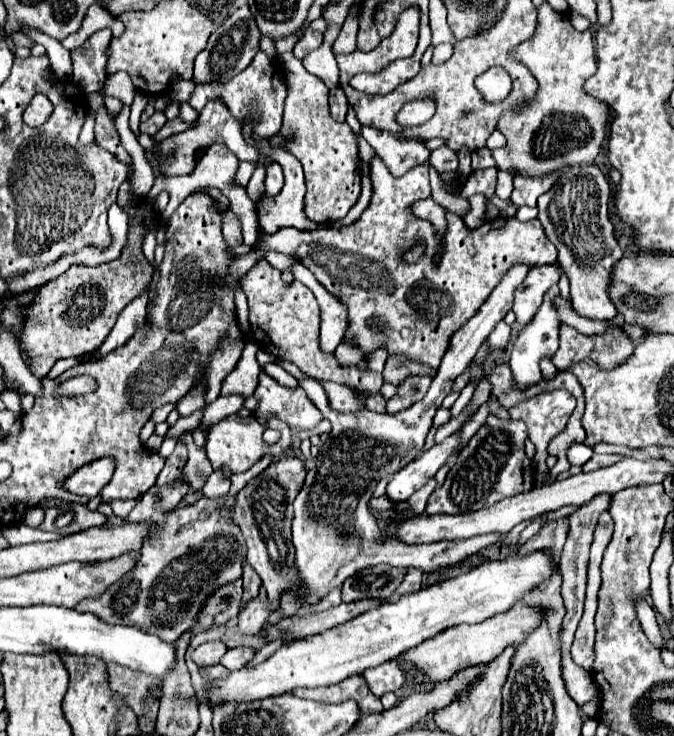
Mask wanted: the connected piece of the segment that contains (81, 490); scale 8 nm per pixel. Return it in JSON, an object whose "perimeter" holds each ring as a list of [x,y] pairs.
{"perimeter":[[[104,457],[81,467],[75,474],[63,480],[61,488],[77,496],[97,496],[101,488],[110,481],[115,469],[112,458]]]}

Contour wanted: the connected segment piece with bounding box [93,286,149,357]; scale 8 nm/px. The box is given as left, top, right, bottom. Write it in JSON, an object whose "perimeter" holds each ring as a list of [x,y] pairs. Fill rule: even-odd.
{"perimeter":[[[149,286],[143,294],[132,300],[119,314],[109,336],[93,356],[103,357],[123,346],[146,323]]]}

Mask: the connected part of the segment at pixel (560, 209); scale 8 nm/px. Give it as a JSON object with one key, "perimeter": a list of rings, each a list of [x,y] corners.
{"perimeter":[[[597,164],[573,166],[561,172],[553,188],[543,194],[537,202],[539,222],[545,228],[549,240],[557,246],[557,262],[565,270],[571,288],[573,308],[593,320],[611,320],[617,314],[617,308],[607,296],[607,284],[611,284],[611,268],[623,256],[617,240],[613,238],[613,224],[609,220],[609,198],[611,184],[609,178]]]}

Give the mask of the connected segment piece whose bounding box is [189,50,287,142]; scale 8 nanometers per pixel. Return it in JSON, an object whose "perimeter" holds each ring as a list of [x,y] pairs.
{"perimeter":[[[259,50],[255,54],[253,62],[233,80],[197,84],[195,92],[189,98],[189,104],[197,112],[201,112],[209,100],[223,100],[223,104],[227,104],[227,108],[235,116],[235,120],[241,120],[243,124],[247,120],[253,120],[253,140],[259,142],[280,130],[286,97],[287,84],[285,84],[285,74],[281,72],[281,64],[277,60],[273,60],[271,56],[267,56],[263,50]]]}

